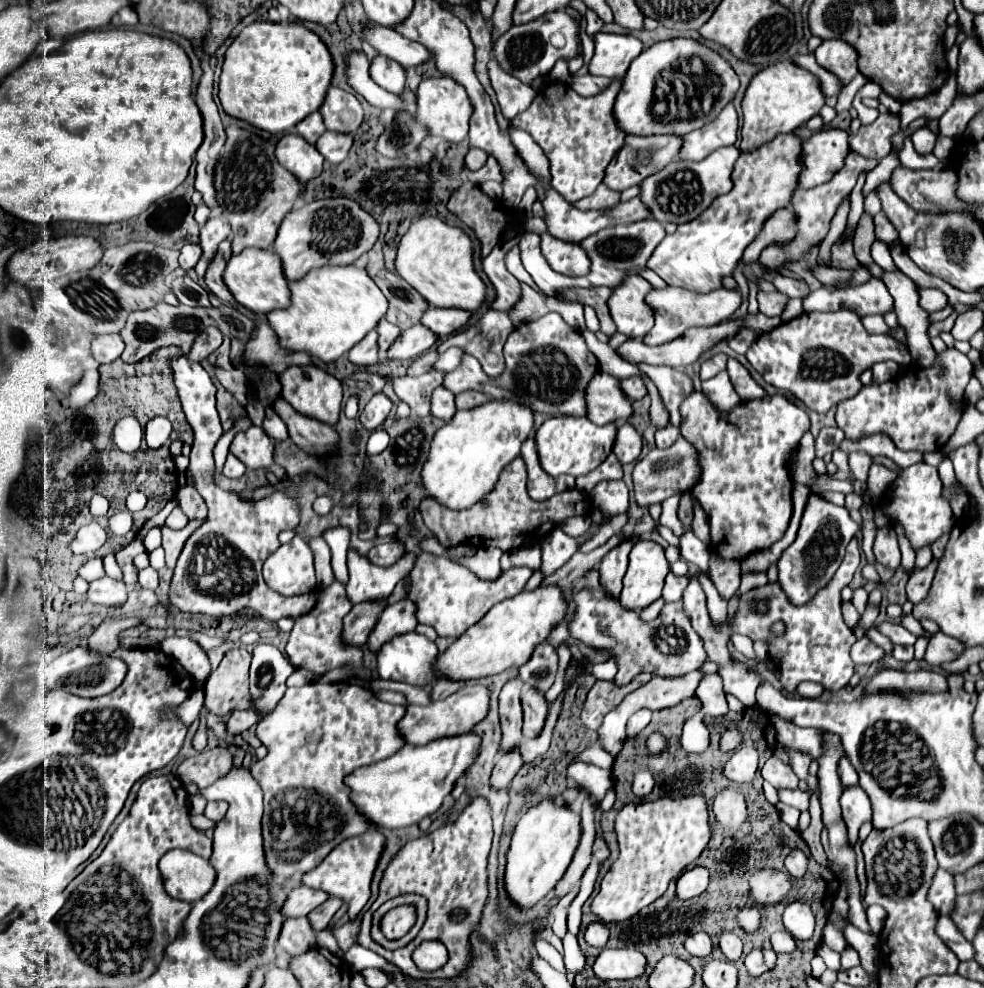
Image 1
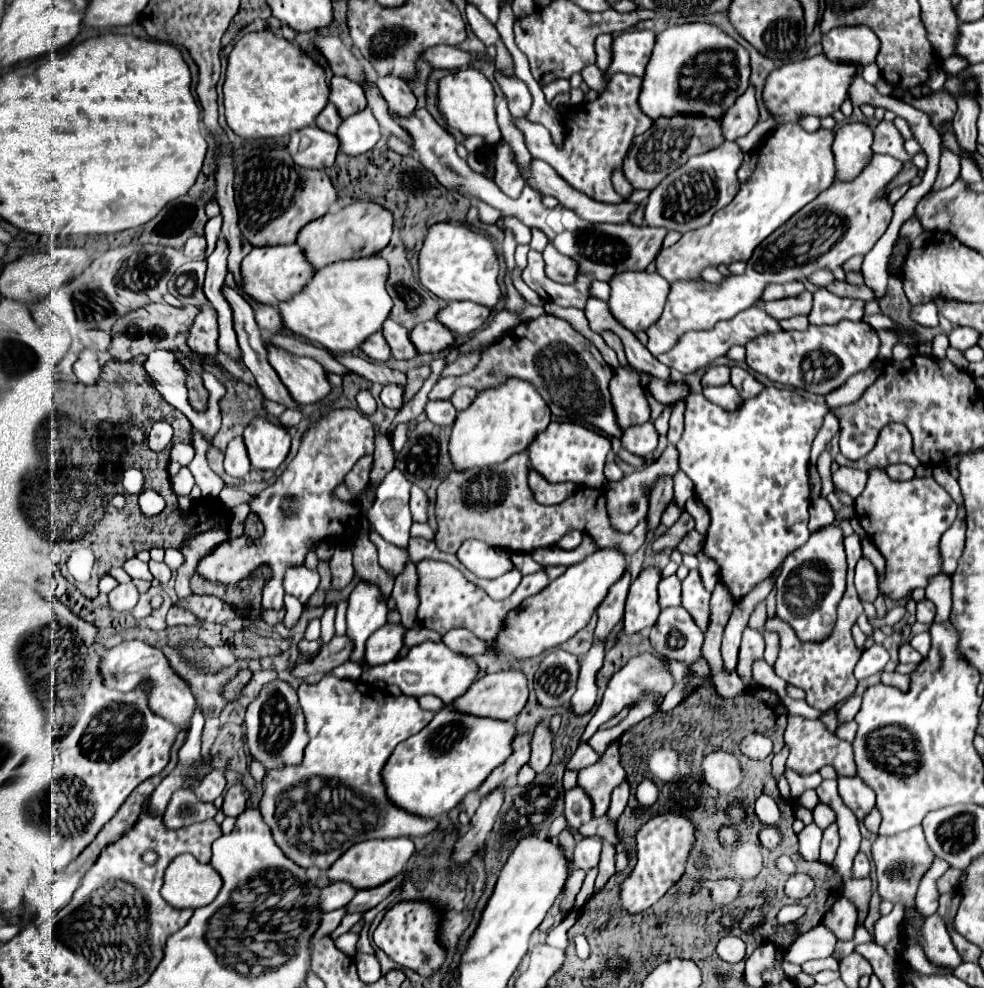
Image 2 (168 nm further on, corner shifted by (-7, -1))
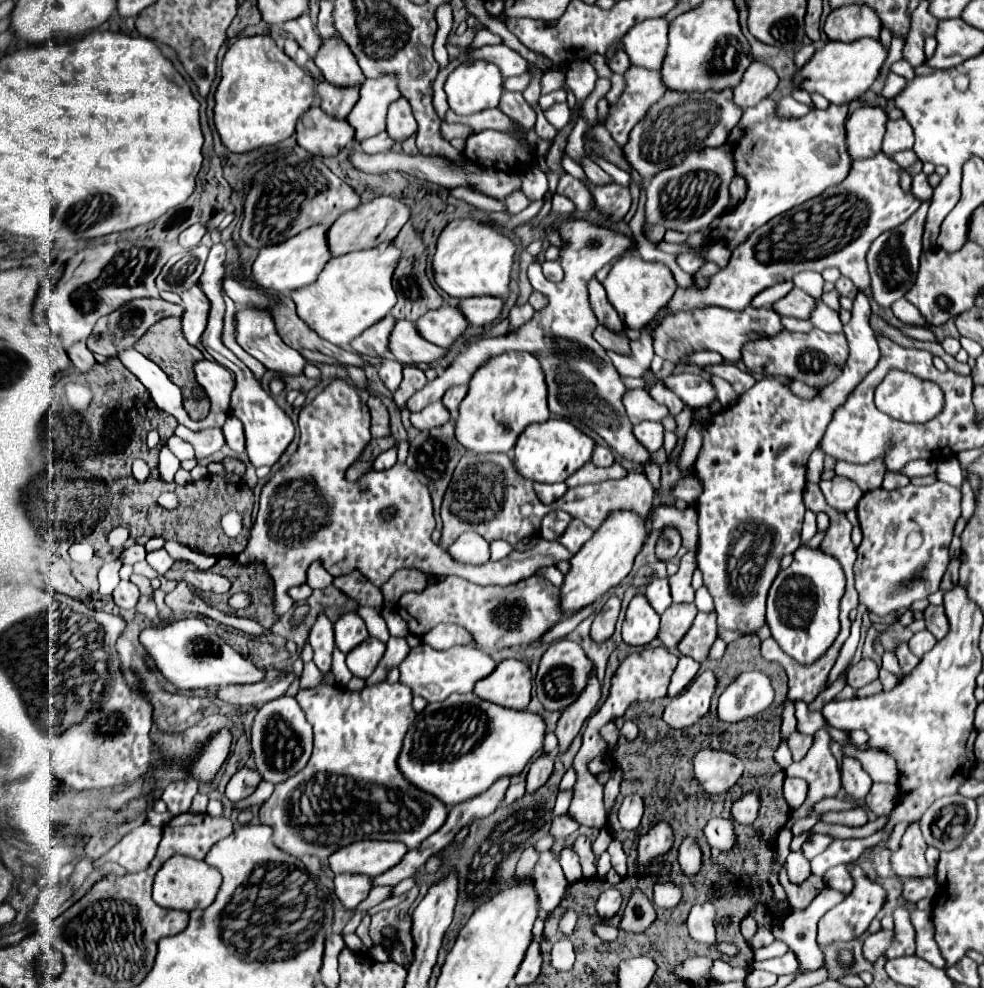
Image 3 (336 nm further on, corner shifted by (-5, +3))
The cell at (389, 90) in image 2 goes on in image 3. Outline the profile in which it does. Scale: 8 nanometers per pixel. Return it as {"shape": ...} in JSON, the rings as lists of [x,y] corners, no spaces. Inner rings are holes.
{"shape":[[[405,98],[393,102],[389,106],[389,114],[387,114],[387,134],[395,140],[395,142],[405,142],[409,136],[413,136],[417,132],[417,122],[413,118],[411,106]]]}

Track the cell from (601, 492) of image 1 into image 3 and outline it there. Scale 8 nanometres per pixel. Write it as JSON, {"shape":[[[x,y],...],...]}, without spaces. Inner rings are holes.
{"shape":[[[595,446],[595,452],[593,452],[593,456],[591,456],[591,462],[593,462],[595,466],[611,466],[611,464],[615,462],[615,458],[613,458],[613,454],[611,454],[609,448],[605,448],[605,446]]]}

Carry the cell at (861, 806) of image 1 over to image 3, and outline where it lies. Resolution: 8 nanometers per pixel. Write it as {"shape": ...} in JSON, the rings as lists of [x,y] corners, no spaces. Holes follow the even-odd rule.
{"shape":[[[843,756],[843,764],[841,764],[841,780],[843,780],[843,788],[855,798],[855,800],[863,800],[871,788],[871,776],[863,770],[861,762],[851,758],[851,756]]]}

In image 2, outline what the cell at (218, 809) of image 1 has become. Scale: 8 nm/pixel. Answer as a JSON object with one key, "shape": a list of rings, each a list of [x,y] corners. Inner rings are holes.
{"shape":[[[241,784],[231,786],[227,790],[225,800],[223,800],[223,806],[221,806],[223,814],[225,816],[239,816],[245,810],[245,806],[247,806],[247,792],[243,790],[243,786]]]}

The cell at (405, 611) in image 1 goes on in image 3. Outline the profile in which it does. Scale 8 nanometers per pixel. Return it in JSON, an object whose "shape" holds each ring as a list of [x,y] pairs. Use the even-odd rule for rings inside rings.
{"shape":[[[367,638],[363,644],[359,644],[357,648],[353,648],[353,652],[347,654],[347,668],[351,670],[353,676],[367,680],[377,668],[383,654],[385,654],[385,644],[375,638]]]}

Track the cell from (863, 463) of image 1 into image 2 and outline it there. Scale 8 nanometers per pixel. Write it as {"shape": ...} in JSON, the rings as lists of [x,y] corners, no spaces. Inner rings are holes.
{"shape":[[[871,468],[867,476],[867,486],[855,500],[855,512],[867,536],[887,560],[887,576],[879,590],[899,600],[919,586],[925,588],[929,576],[941,572],[939,540],[957,518],[957,504],[933,476],[895,482],[883,468]]]}

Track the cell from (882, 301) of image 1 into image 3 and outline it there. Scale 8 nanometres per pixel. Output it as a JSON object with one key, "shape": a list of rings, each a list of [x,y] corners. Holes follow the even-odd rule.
{"shape":[[[817,300],[817,306],[811,314],[811,322],[815,324],[815,328],[829,332],[829,334],[841,334],[841,322],[839,322],[839,314],[835,310],[831,310],[829,306],[825,306],[821,300]]]}

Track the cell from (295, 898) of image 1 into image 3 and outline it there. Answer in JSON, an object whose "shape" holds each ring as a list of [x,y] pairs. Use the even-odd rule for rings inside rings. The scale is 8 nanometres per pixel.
{"shape":[[[351,874],[335,876],[335,894],[345,908],[357,908],[367,898],[371,888],[373,880],[369,876],[351,876]]]}

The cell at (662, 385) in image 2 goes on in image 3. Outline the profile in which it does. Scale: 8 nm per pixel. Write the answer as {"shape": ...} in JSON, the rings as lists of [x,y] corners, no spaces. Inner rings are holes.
{"shape":[[[681,372],[681,374],[671,374],[663,380],[663,384],[673,390],[683,404],[689,408],[703,408],[715,400],[715,388],[711,380],[705,380],[703,376]]]}

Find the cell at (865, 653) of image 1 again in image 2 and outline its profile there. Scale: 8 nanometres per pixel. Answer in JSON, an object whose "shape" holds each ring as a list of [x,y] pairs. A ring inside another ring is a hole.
{"shape":[[[881,644],[865,648],[863,656],[859,658],[859,662],[855,666],[855,678],[863,680],[863,678],[867,678],[871,674],[877,674],[877,672],[881,672],[885,668],[887,662],[889,662],[889,652]]]}

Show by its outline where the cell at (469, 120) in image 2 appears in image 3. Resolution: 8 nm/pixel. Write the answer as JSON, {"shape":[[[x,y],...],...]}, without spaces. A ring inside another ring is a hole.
{"shape":[[[473,60],[451,72],[445,82],[449,108],[455,114],[469,116],[487,108],[497,108],[503,94],[503,76],[499,68],[485,60]]]}

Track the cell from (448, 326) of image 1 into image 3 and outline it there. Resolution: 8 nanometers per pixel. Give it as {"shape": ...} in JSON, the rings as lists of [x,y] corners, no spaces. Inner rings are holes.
{"shape":[[[477,296],[461,300],[459,308],[471,326],[485,326],[501,316],[503,302],[499,296]]]}

